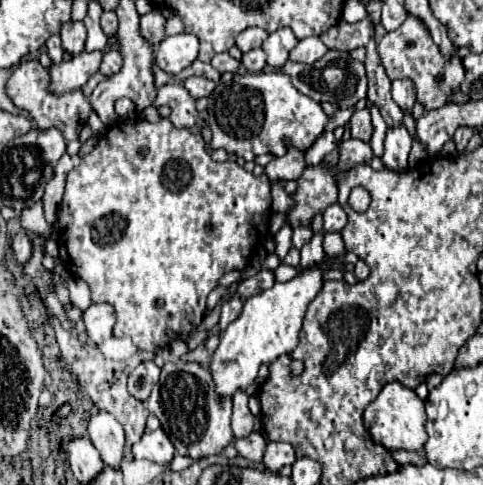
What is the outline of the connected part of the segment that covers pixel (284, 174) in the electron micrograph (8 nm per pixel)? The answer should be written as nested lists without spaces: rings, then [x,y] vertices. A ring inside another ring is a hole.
[[[290,147],[288,153],[284,157],[278,157],[278,159],[272,159],[268,165],[266,165],[266,175],[270,179],[270,183],[274,182],[274,179],[284,179],[284,181],[296,181],[302,171],[306,169],[306,163],[304,163],[304,153]]]

